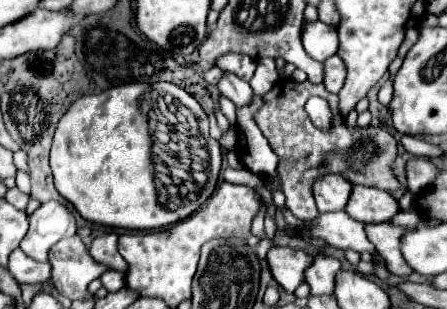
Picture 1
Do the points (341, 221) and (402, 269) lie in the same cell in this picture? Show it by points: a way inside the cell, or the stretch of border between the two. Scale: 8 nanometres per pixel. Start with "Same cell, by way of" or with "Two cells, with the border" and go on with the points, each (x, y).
Two cells, with the border (364, 225), (366, 237), (371, 241), (371, 244), (373, 244), (373, 246), (377, 249), (377, 252), (379, 252), (379, 256)

